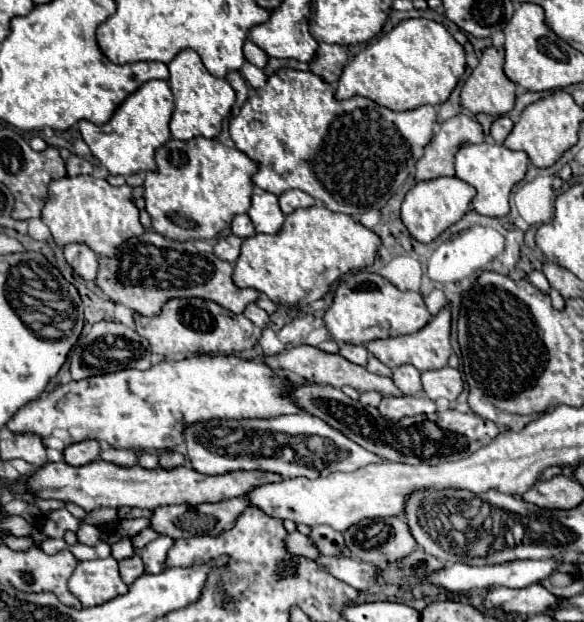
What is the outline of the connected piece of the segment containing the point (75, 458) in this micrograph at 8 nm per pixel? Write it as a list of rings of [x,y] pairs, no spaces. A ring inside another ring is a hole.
[[[83,440],[83,442],[69,444],[63,450],[63,458],[71,466],[83,466],[83,464],[93,462],[99,456],[99,452],[101,452],[101,448],[99,448],[97,440]]]

